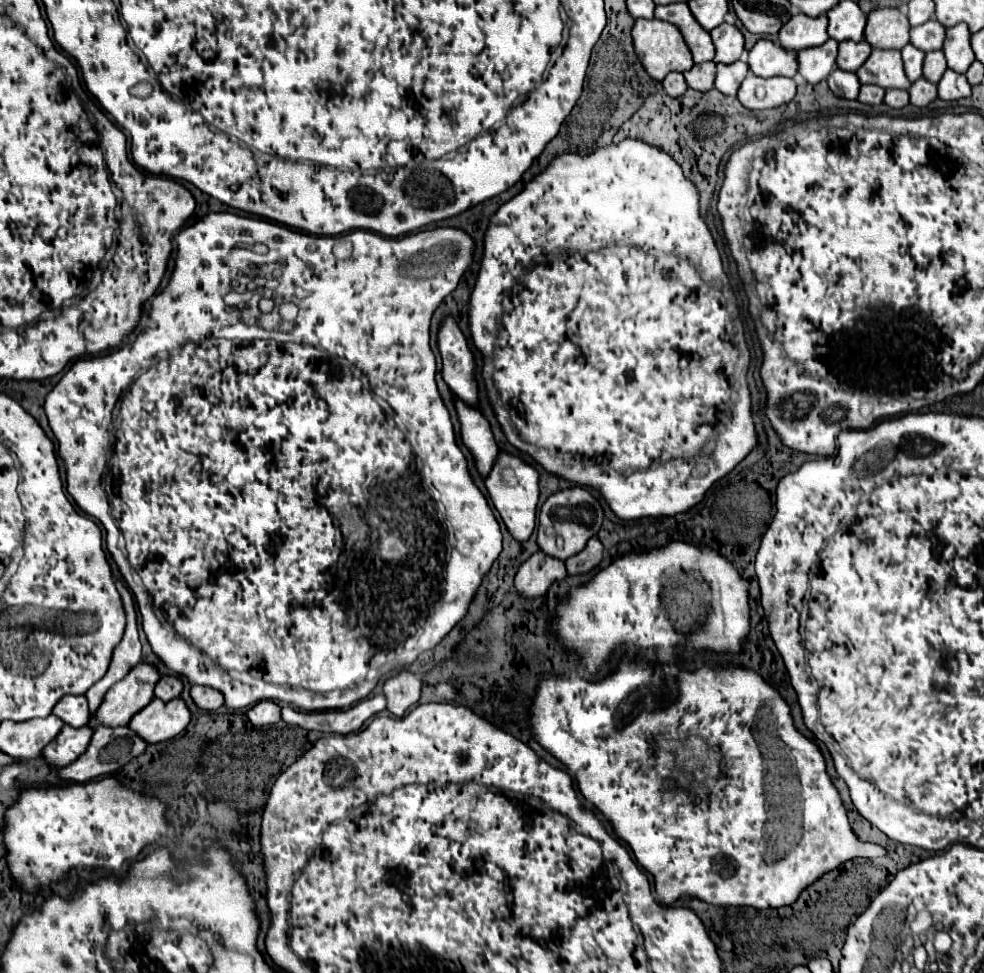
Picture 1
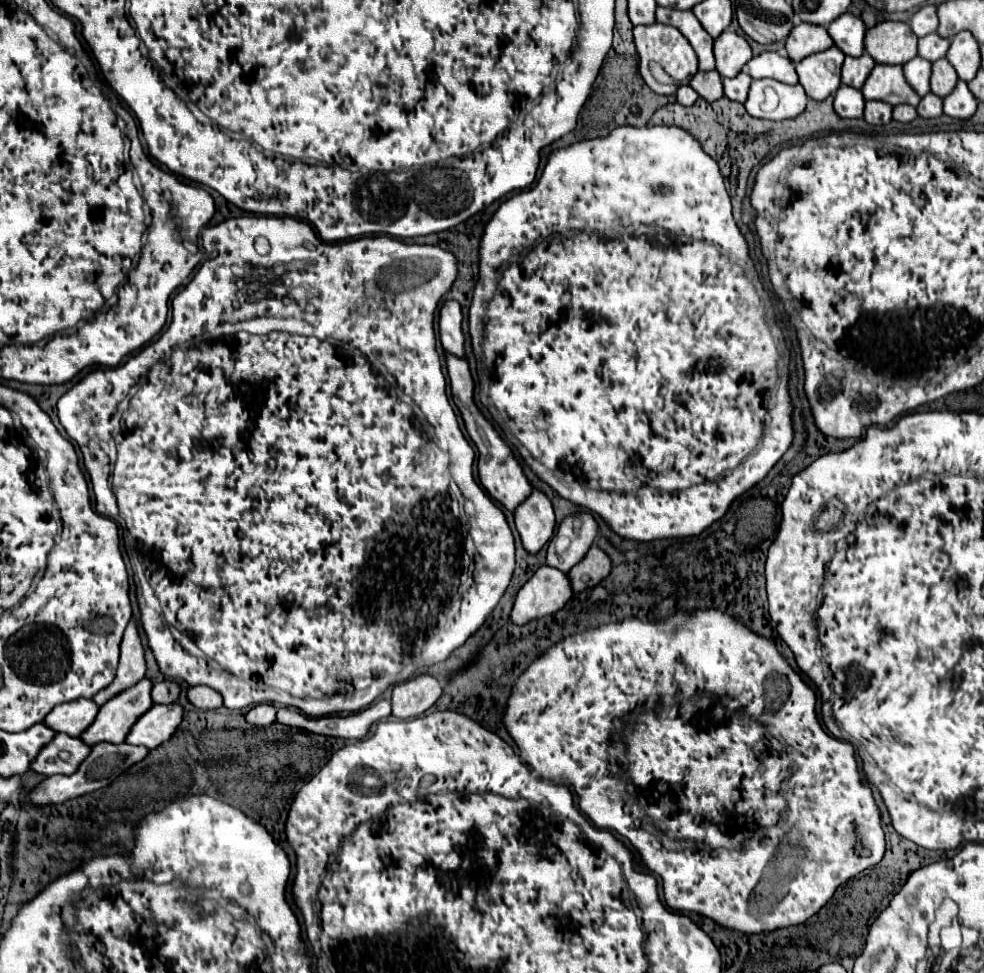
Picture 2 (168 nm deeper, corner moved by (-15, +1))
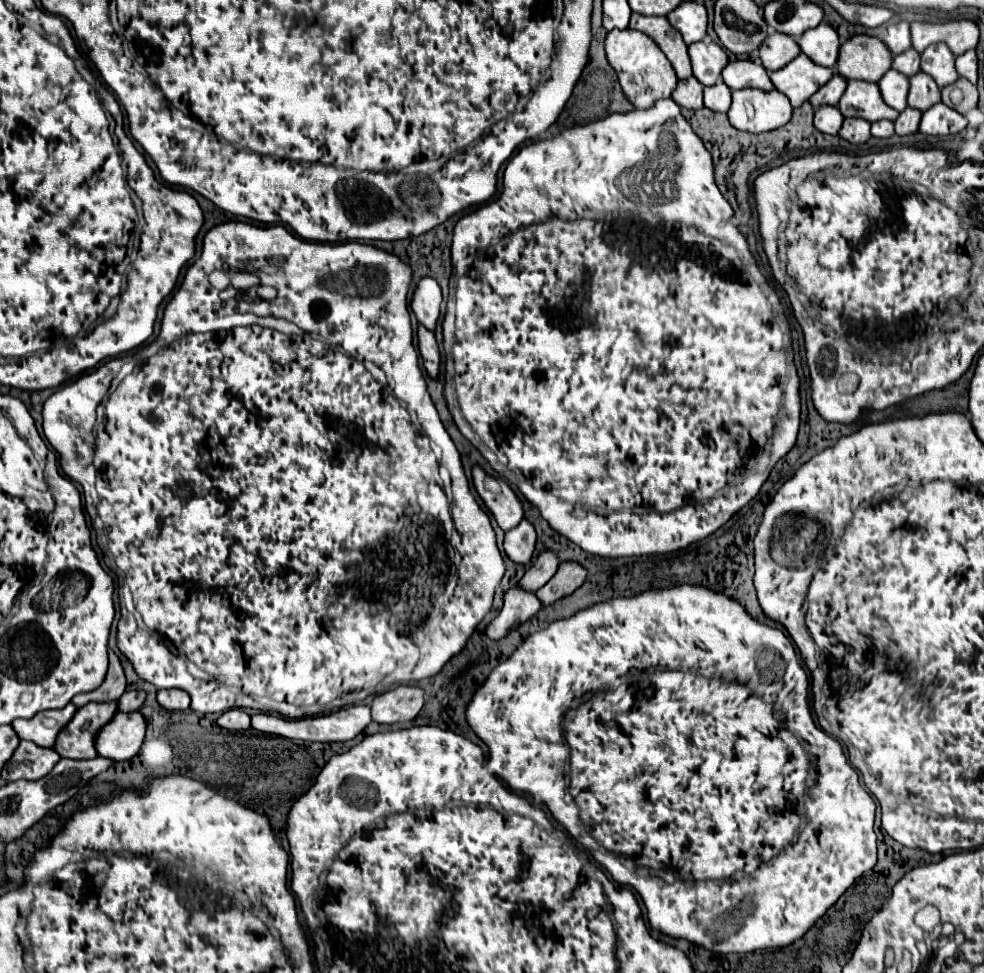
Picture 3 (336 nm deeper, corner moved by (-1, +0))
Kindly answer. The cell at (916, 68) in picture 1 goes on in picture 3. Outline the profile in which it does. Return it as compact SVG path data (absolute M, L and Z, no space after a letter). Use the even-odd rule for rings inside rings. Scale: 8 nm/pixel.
M888 70L880 82L878 82L882 100L886 100L886 104L898 112L902 112L906 108L906 96L908 96L908 78L902 76L900 72Z

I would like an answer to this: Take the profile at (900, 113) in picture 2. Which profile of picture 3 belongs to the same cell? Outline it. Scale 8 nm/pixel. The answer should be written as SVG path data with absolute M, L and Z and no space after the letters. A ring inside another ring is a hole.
M888 120L874 122L872 124L872 136L874 138L890 138L890 136L894 136L894 124L888 122Z

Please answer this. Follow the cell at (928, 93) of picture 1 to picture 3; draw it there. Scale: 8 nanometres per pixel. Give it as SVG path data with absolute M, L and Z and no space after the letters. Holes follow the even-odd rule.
M906 108L904 112L900 112L900 116L898 116L896 122L894 122L896 134L898 134L898 136L914 134L914 132L918 130L920 118L922 118L922 112L918 112L918 110L914 110L914 108Z

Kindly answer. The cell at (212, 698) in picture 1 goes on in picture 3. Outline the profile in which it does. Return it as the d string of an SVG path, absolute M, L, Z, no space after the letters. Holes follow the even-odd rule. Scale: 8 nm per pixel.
M158 690L156 700L166 710L186 710L190 706L190 696L184 690Z

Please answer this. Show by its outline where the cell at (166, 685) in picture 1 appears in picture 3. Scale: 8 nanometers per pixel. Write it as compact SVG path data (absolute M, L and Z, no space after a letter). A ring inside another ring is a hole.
M124 692L118 698L118 712L134 712L144 704L146 692Z

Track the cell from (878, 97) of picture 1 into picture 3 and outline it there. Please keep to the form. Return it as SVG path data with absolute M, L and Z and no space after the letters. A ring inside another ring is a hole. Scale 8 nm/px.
M846 118L838 136L844 138L846 142L850 142L850 144L864 144L870 138L870 124L866 120Z

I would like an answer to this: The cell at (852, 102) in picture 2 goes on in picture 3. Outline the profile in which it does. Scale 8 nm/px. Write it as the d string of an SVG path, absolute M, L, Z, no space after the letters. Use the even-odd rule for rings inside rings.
M822 106L822 108L816 108L816 112L814 112L814 126L824 134L834 136L840 130L842 122L844 122L844 118L836 106Z

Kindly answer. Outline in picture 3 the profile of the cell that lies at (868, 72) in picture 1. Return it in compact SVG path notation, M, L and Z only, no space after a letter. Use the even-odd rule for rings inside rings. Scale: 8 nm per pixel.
M860 80L848 82L846 92L838 102L838 110L844 118L862 118L870 124L880 120L894 122L898 118L898 112L882 100L878 86Z

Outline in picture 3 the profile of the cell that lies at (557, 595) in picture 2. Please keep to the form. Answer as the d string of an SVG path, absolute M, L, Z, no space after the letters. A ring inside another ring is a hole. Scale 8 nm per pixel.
M516 586L510 588L504 594L504 606L502 606L502 610L488 624L486 636L490 640L504 638L508 632L512 632L514 628L518 628L526 620L530 620L540 608L542 608L542 604L540 604L540 600L532 592L520 590Z

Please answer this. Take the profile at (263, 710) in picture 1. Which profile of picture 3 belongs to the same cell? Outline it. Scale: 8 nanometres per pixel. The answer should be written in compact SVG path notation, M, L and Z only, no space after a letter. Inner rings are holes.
M228 710L224 714L218 716L216 724L220 728L226 728L230 732L236 732L236 730L248 730L250 728L250 716L244 712L244 710Z

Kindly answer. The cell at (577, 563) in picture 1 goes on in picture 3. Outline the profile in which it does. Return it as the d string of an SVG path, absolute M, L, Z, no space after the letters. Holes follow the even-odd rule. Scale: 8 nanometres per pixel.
M562 562L558 566L558 572L554 574L554 578L544 584L536 594L538 600L542 600L542 606L550 606L554 602L558 602L560 598L572 594L576 588L580 588L586 580L586 570L576 564L576 562Z

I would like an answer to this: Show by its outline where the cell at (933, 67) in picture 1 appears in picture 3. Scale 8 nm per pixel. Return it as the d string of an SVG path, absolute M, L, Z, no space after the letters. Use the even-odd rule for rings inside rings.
M922 72L914 74L910 78L910 90L908 90L908 106L916 108L920 112L928 110L932 104L940 102L940 88L934 84L934 80Z

